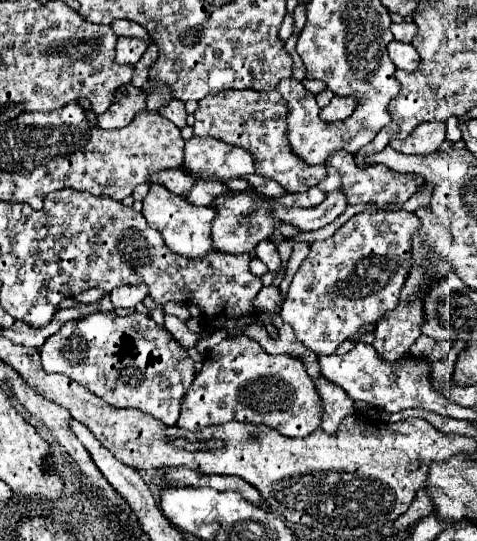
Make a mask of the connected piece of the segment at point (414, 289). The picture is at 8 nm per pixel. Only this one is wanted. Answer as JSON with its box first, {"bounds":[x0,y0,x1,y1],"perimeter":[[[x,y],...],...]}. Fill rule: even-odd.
{"bounds":[372,208,454,362],"perimeter":[[[428,208],[416,210],[416,216],[422,222],[422,234],[418,234],[418,238],[414,238],[414,250],[412,250],[414,266],[410,270],[410,278],[406,280],[406,286],[402,288],[398,306],[390,314],[386,314],[386,318],[382,318],[382,322],[378,322],[376,330],[374,330],[372,346],[374,346],[374,350],[378,350],[378,356],[384,362],[394,362],[396,358],[402,358],[408,354],[410,344],[420,336],[418,326],[422,324],[422,318],[424,318],[422,298],[424,298],[426,290],[430,290],[430,278],[434,278],[434,274],[448,274],[454,270],[448,260],[448,250],[452,246],[450,232],[442,226],[442,222],[438,222],[438,218]]]}

